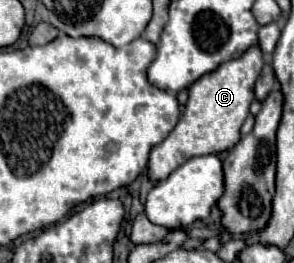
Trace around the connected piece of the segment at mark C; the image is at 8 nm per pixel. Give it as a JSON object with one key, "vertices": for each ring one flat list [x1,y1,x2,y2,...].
{"vertices":[[259,44,247,48,239,58,223,62,217,70,201,76,193,86,189,86,189,100,185,110,173,128,173,132,159,144,153,146,149,156,149,178,163,180,181,164,193,156,207,156,231,150,239,142,239,128,249,114,249,104,253,102,253,84,261,74,265,56]]}

